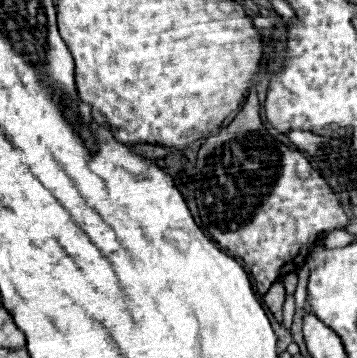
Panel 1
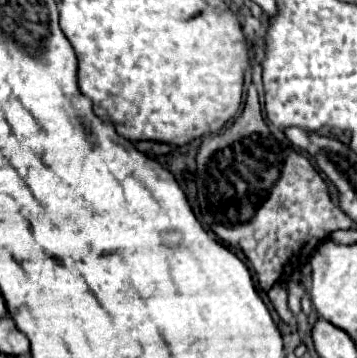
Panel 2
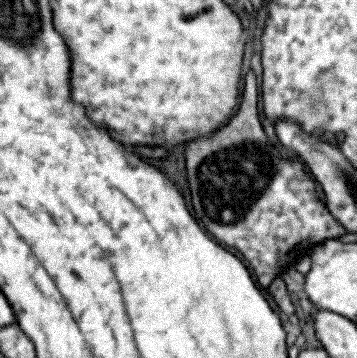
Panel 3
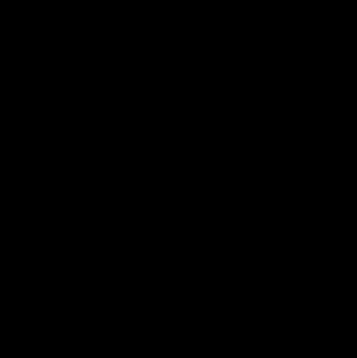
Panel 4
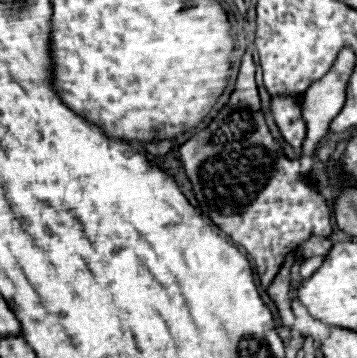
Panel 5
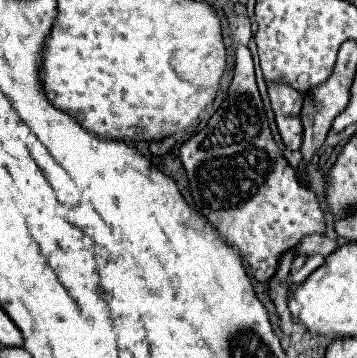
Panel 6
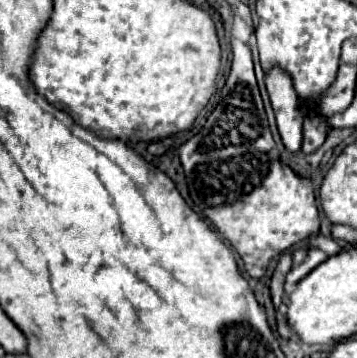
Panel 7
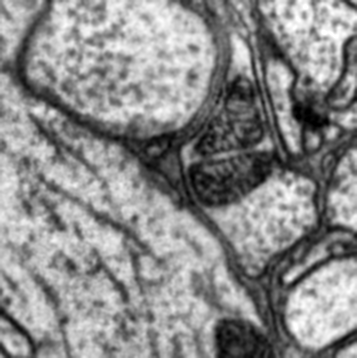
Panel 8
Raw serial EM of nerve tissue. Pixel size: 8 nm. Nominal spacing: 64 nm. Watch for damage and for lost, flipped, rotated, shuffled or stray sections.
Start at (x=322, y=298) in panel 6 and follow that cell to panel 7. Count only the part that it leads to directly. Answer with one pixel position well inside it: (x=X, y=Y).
(x=350, y=292)

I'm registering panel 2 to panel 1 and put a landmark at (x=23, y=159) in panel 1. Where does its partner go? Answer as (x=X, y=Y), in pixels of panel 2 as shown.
(x=27, y=150)

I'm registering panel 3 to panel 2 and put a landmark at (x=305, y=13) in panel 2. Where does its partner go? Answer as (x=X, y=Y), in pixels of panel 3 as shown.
(x=312, y=4)

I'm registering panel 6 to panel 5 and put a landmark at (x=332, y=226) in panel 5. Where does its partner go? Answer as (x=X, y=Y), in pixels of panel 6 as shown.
(x=331, y=226)

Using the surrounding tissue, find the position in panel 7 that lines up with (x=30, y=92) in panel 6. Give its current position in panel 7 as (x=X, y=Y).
(x=30, y=92)

